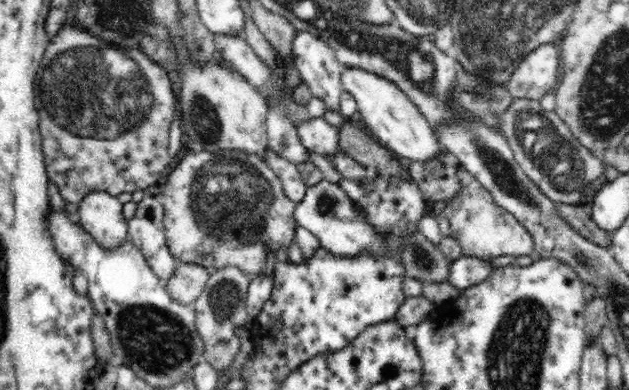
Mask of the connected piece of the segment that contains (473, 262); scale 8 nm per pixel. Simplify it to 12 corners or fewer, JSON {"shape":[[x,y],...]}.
{"shape":[[461,255],[449,282],[457,292],[484,282],[495,270],[489,260]]}

